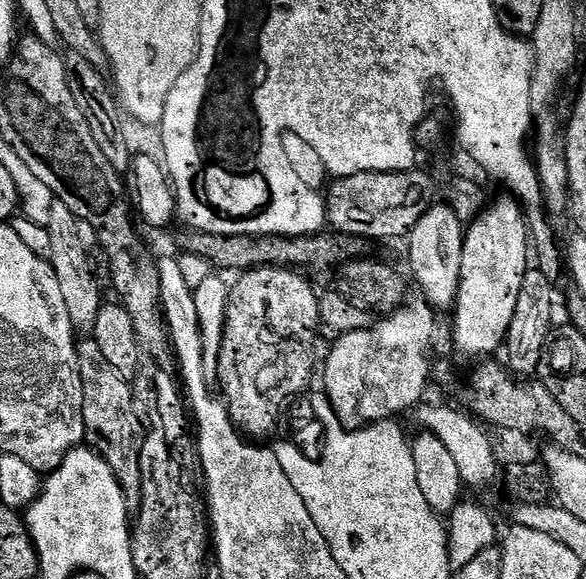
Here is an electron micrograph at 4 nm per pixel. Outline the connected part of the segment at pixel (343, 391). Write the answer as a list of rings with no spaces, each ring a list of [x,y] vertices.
[[[399,308],[366,330],[333,339],[334,347],[326,358],[324,393],[346,429],[359,430],[374,422],[393,419],[398,416],[394,414],[413,411],[423,401],[426,381],[432,378],[430,333],[434,330],[431,311],[426,310],[414,319],[406,308]]]

